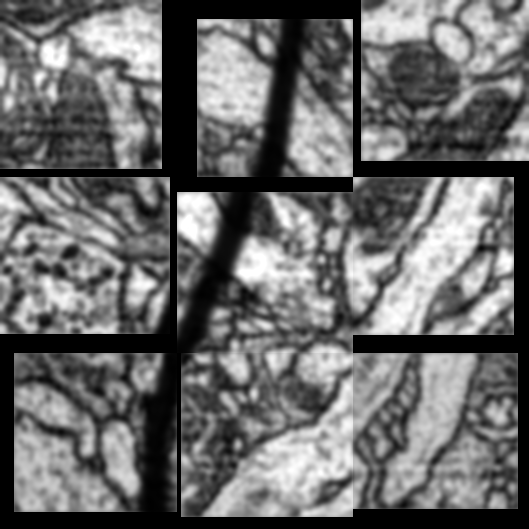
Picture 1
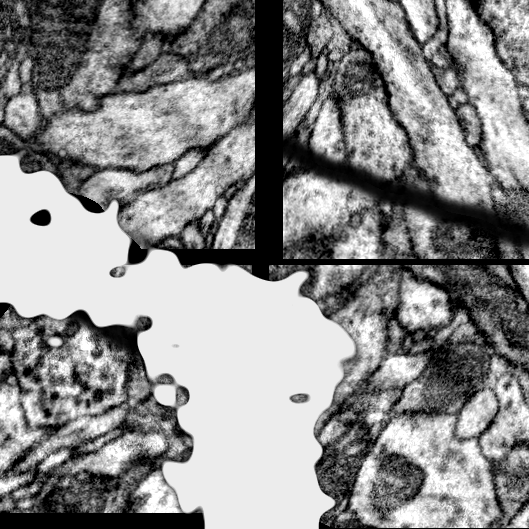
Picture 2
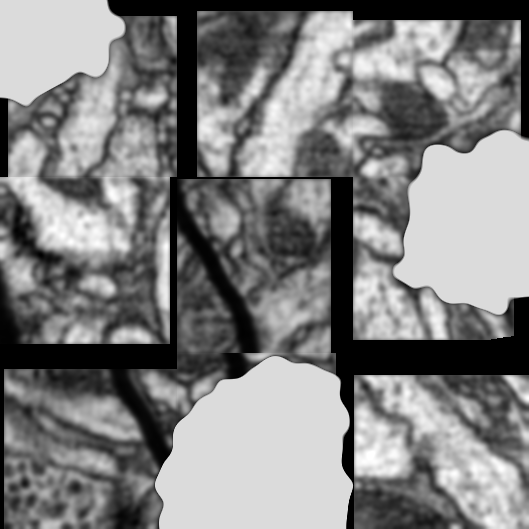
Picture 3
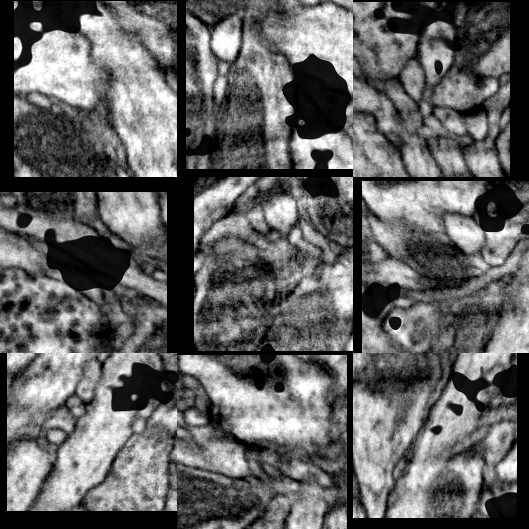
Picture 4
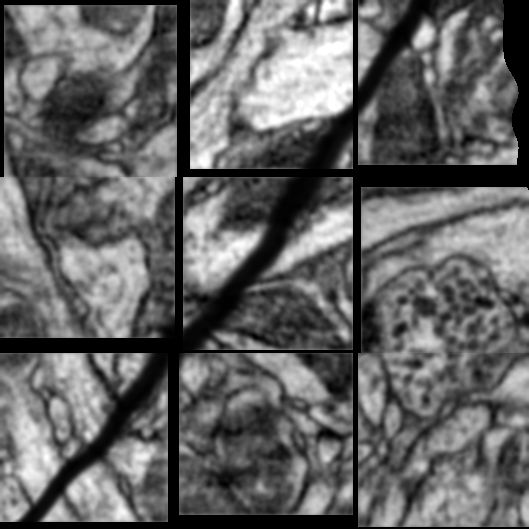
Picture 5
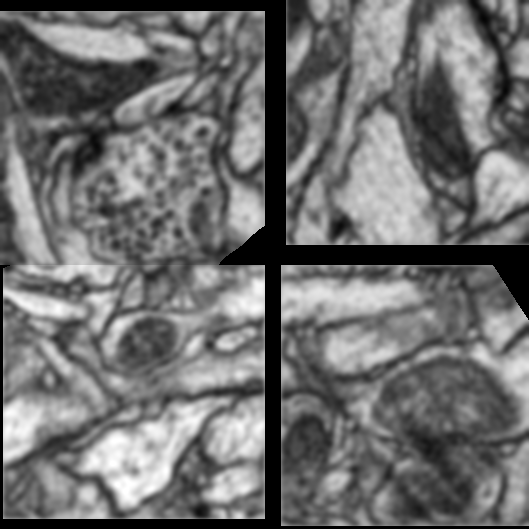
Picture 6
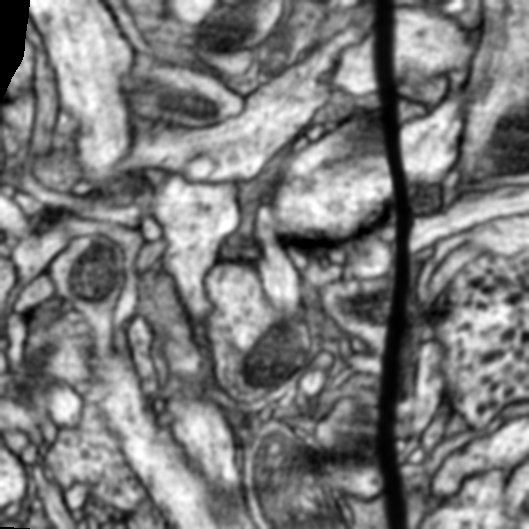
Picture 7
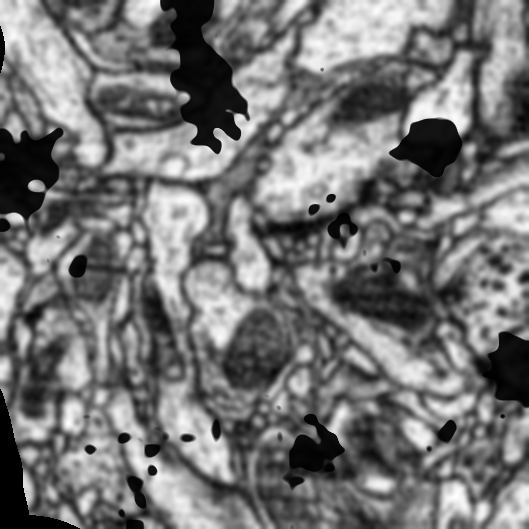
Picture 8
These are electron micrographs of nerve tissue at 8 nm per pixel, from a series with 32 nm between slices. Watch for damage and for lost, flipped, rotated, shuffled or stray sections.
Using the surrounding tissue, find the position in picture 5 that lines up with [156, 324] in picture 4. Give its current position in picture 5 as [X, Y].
[311, 296]

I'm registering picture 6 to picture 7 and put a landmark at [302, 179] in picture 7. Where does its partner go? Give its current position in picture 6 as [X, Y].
[439, 40]

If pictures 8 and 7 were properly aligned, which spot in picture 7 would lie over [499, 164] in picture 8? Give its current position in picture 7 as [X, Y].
[479, 194]

